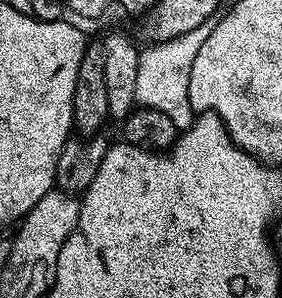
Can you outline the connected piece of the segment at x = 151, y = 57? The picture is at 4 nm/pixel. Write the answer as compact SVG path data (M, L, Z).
M205 25L188 32L179 38L167 42L156 42L139 49L140 72L136 72L135 103L139 107L147 106L156 112L164 112L168 120L177 126L179 131L190 127L194 121L195 111L190 109L188 100L188 80L192 76L192 60L196 60L196 52L200 52L200 44L210 35L210 26Z

